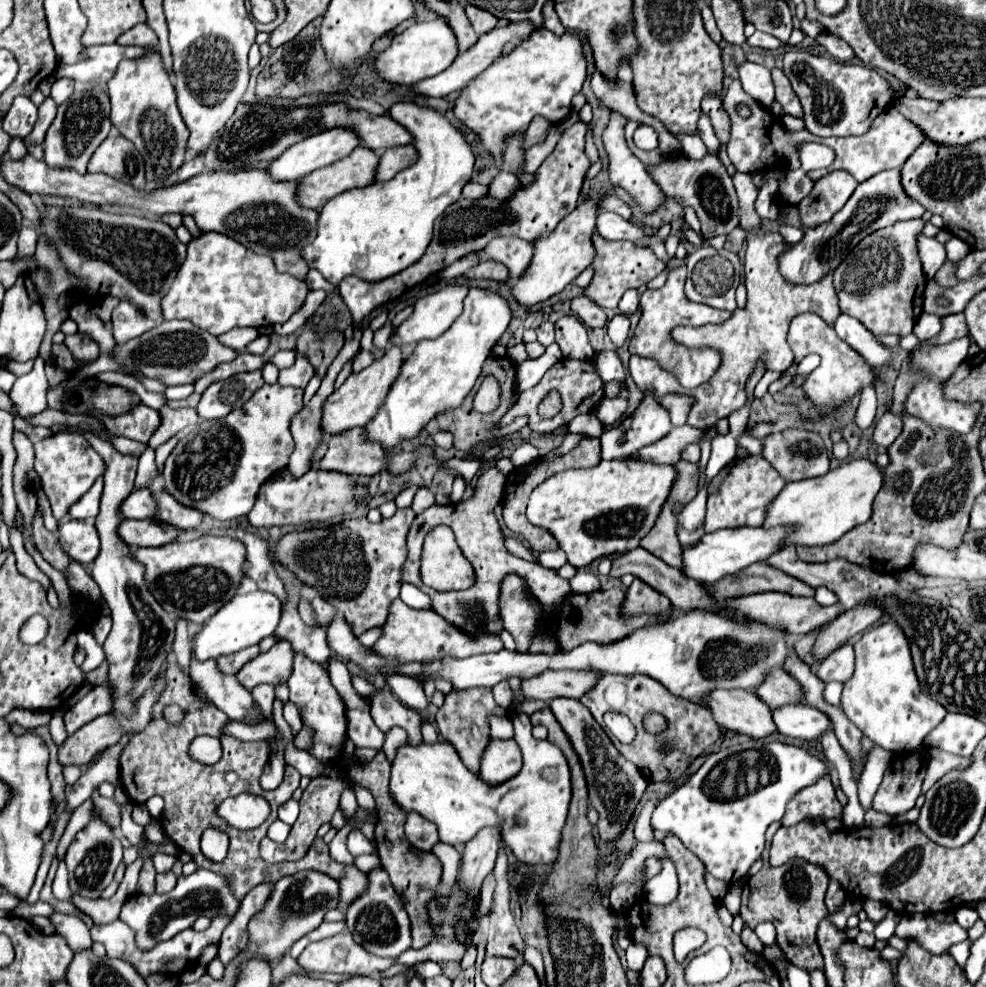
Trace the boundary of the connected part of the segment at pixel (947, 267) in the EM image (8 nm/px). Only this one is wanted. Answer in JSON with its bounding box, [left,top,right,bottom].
[936,261,958,287]

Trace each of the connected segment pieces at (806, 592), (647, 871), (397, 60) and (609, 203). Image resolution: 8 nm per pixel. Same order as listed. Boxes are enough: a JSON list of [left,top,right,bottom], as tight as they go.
[[708,561,814,603],[642,857,662,881],[374,19,456,85],[598,195,630,220]]

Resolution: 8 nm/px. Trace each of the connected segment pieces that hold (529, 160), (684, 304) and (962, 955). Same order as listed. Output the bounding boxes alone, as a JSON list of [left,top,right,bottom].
[[524,131,560,173],[630,265,732,389],[948,939,970,970]]

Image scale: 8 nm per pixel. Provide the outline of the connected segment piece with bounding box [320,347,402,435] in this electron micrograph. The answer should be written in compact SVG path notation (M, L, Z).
M392 347L390 351L386 351L386 355L382 359L376 359L370 367L366 367L360 373L352 373L322 405L322 431L326 435L340 435L348 429L354 427L362 427L364 423L368 423L368 419L372 419L372 415L376 415L376 407L380 407L380 403L384 401L384 395L388 393L388 387L392 385L392 379L396 379L396 371L400 371L400 363L402 363L402 353L398 347Z

